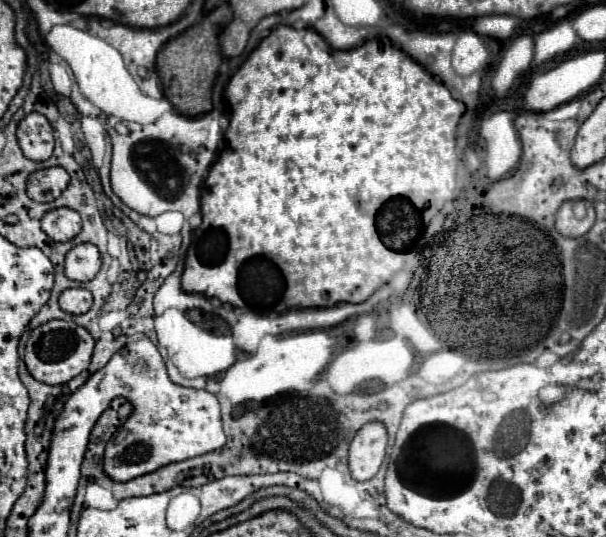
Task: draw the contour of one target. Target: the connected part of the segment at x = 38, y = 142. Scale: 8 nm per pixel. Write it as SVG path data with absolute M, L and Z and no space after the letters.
M28 113L16 129L22 153L32 161L44 161L52 155L54 135L48 119L40 113Z

